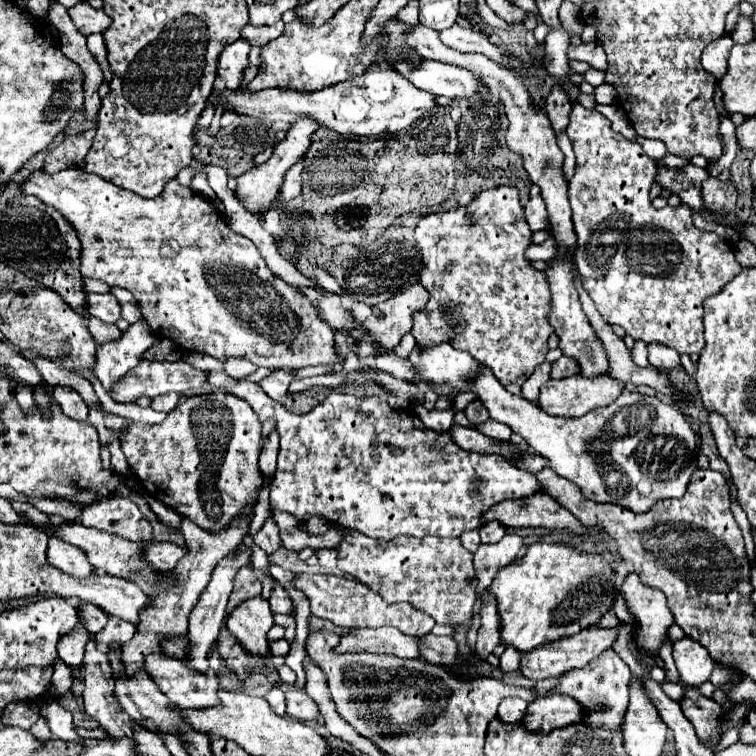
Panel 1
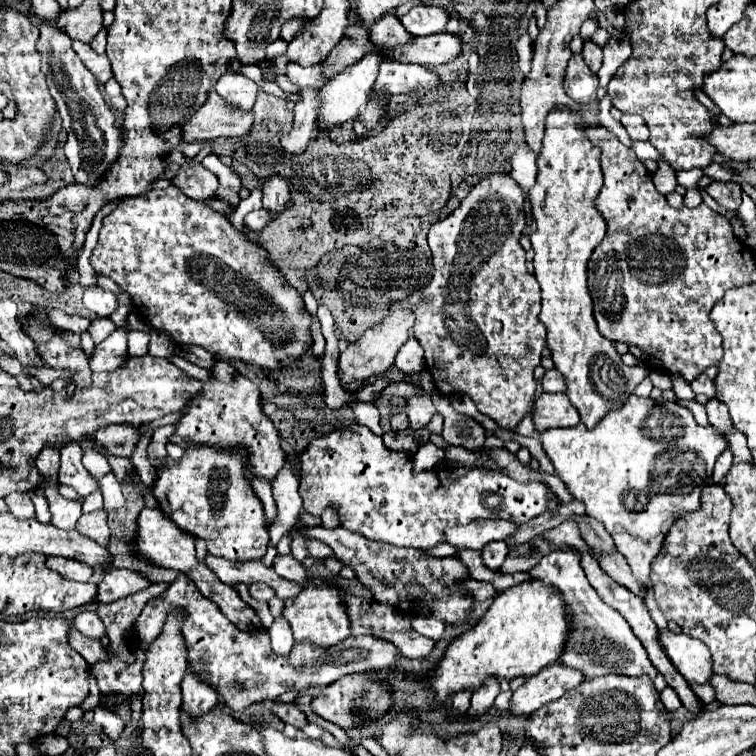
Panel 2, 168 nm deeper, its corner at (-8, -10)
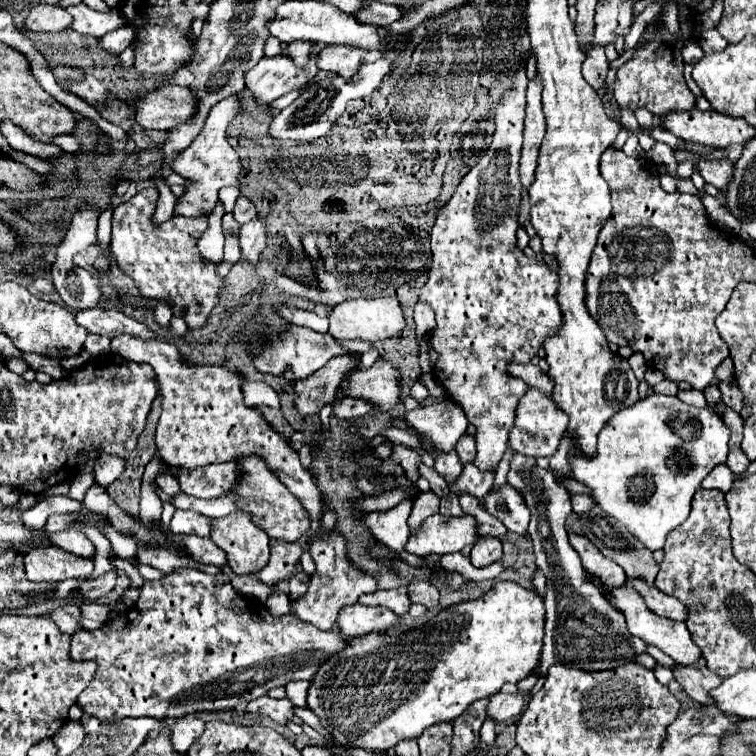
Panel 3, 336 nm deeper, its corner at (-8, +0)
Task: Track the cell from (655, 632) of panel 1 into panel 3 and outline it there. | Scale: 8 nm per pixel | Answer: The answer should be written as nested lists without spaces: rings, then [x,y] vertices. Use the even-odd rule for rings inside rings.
[[[650,394],[636,404],[618,410],[610,422],[598,434],[598,452],[588,458],[578,448],[570,452],[572,478],[592,490],[594,502],[608,512],[614,520],[622,522],[628,532],[644,544],[646,550],[662,550],[666,536],[678,524],[682,524],[690,512],[690,502],[694,492],[700,488],[708,472],[726,462],[730,430],[720,420],[720,416],[708,408],[686,406],[676,396]]]

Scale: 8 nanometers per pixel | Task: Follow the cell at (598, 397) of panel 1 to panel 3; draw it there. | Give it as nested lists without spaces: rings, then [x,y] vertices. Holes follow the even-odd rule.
[[[530,388],[518,404],[516,422],[510,430],[510,444],[518,454],[524,456],[552,456],[558,450],[558,444],[568,428],[568,420],[568,414],[556,406],[552,396],[542,394],[538,388]]]

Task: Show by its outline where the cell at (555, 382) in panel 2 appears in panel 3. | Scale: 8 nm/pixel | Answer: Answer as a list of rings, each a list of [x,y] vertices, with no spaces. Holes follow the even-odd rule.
[[[532,362],[530,364],[510,364],[510,374],[522,378],[532,388],[538,388],[546,394],[552,394],[554,380],[544,370],[540,370],[540,366],[536,366]]]

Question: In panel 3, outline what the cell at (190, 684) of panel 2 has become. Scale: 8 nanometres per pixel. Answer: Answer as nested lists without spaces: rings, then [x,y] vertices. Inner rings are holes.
[[[198,712],[186,714],[174,720],[172,724],[172,744],[178,752],[188,752],[190,744],[204,732],[204,720]]]

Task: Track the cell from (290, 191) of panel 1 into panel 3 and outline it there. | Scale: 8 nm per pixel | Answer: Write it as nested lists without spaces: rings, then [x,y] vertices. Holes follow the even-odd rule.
[[[238,198],[232,214],[234,214],[234,218],[236,218],[240,224],[246,224],[246,222],[250,222],[250,220],[256,216],[256,210],[254,210],[254,204],[252,204],[248,198]]]

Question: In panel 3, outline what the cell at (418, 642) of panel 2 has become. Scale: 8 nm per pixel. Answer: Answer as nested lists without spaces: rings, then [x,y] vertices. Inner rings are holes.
[[[346,606],[338,616],[338,626],[346,638],[360,638],[372,632],[384,634],[388,628],[396,626],[400,618],[382,606]]]

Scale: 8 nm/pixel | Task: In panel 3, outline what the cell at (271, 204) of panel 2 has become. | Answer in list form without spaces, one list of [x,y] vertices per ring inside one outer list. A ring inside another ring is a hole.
[[[258,216],[242,226],[242,238],[244,238],[242,258],[244,260],[248,262],[260,260],[260,254],[266,246],[266,232],[268,232],[268,222],[264,216]]]

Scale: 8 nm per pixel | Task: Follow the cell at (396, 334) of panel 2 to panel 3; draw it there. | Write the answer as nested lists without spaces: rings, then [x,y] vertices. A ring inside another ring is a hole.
[[[350,354],[334,356],[324,368],[314,372],[312,376],[298,380],[294,384],[294,404],[300,414],[310,416],[316,414],[326,402],[334,398],[336,388],[340,386],[340,380],[350,374],[356,368],[358,360]]]

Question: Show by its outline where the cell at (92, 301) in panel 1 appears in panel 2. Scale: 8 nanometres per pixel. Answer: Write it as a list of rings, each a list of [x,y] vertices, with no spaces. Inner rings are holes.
[[[90,286],[84,292],[84,306],[98,314],[100,318],[108,318],[116,310],[116,296],[108,290],[102,290],[100,286]]]

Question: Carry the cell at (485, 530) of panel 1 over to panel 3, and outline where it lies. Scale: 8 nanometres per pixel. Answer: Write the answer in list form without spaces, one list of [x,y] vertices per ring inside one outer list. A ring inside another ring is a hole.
[[[484,536],[484,538],[478,538],[478,542],[472,546],[472,554],[470,554],[470,560],[474,566],[482,568],[482,566],[488,566],[496,560],[502,558],[502,542],[494,536]]]

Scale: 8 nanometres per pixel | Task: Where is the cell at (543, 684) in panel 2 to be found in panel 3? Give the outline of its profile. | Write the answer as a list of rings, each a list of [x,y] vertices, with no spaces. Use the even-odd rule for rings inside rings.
[[[518,690],[516,694],[494,694],[492,700],[490,700],[490,706],[488,706],[488,716],[492,716],[496,722],[502,722],[502,720],[510,720],[510,718],[516,718],[522,708],[524,708],[524,702],[526,698],[530,698],[530,690],[522,692]]]

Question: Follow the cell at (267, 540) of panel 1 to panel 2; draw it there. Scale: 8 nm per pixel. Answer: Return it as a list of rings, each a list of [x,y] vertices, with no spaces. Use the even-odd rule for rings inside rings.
[[[288,554],[288,556],[276,556],[274,570],[282,578],[286,578],[290,582],[298,582],[300,586],[304,586],[304,582],[306,582],[306,570],[304,570],[304,566],[292,554]]]

